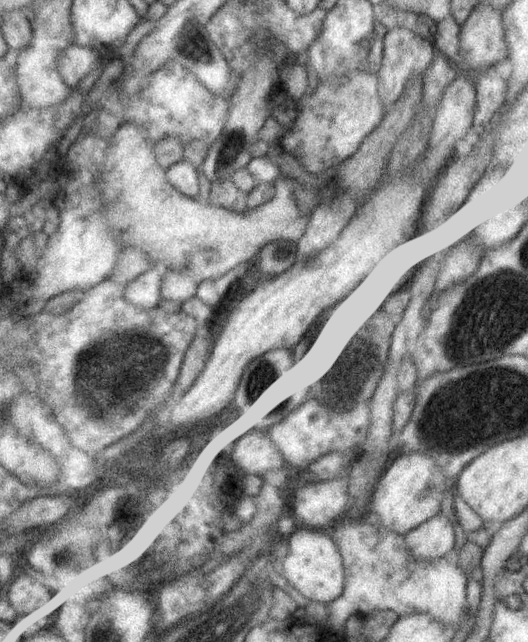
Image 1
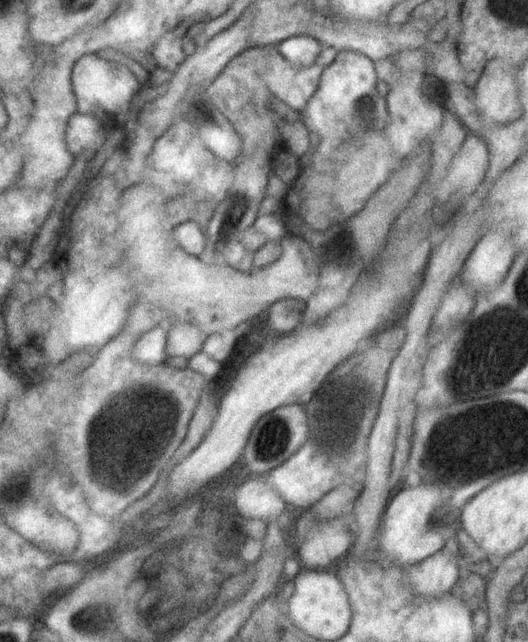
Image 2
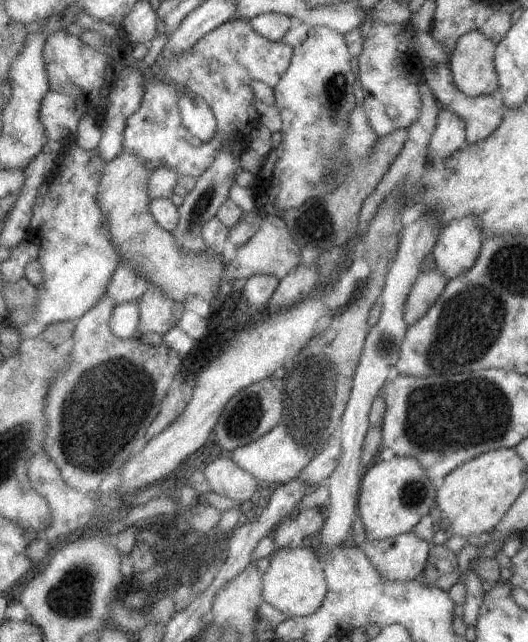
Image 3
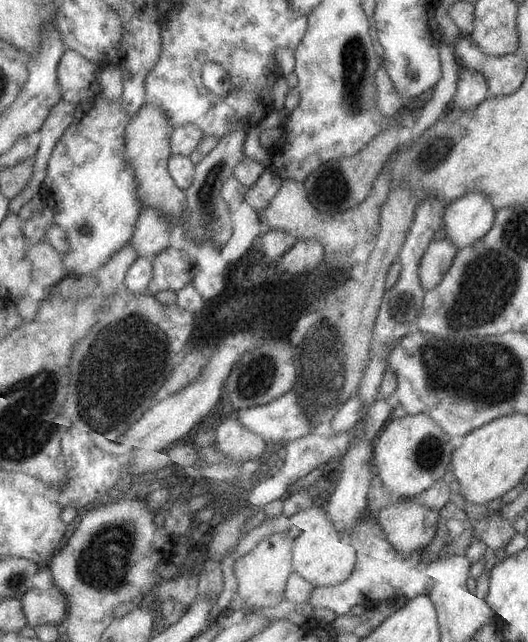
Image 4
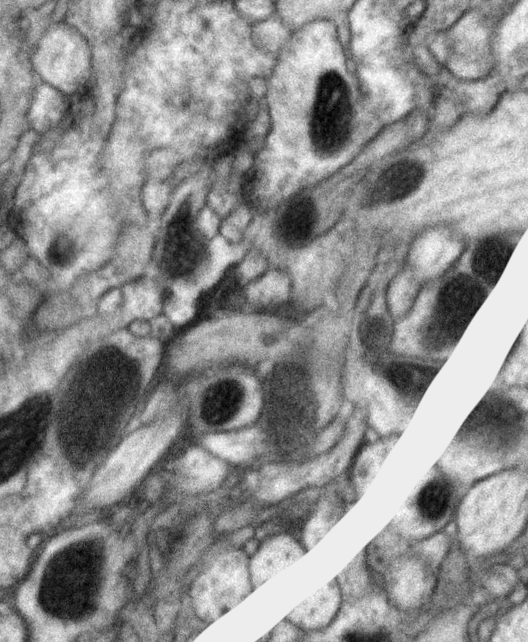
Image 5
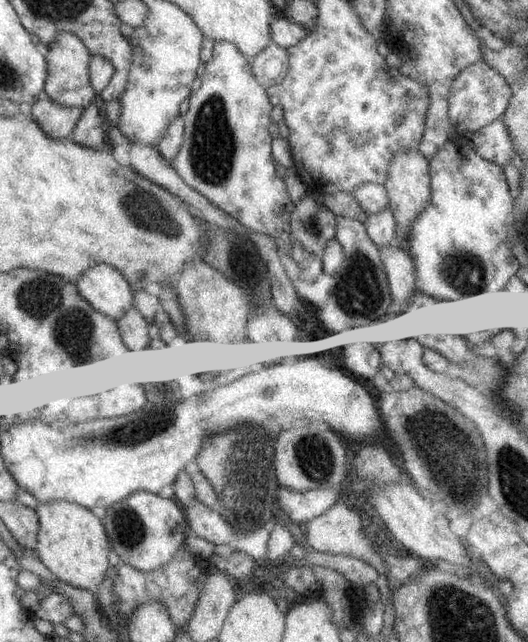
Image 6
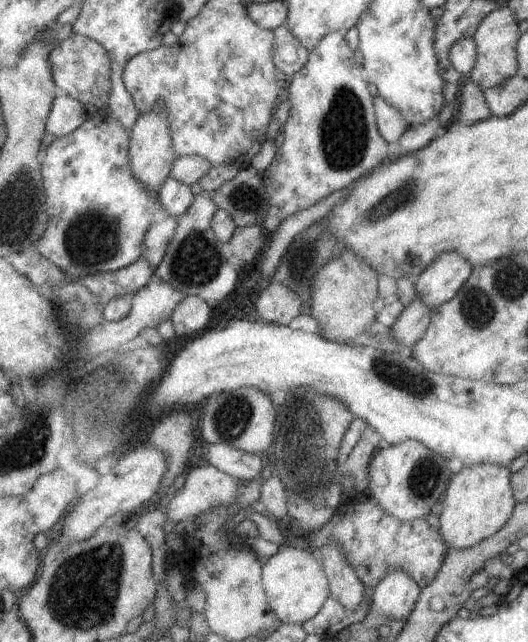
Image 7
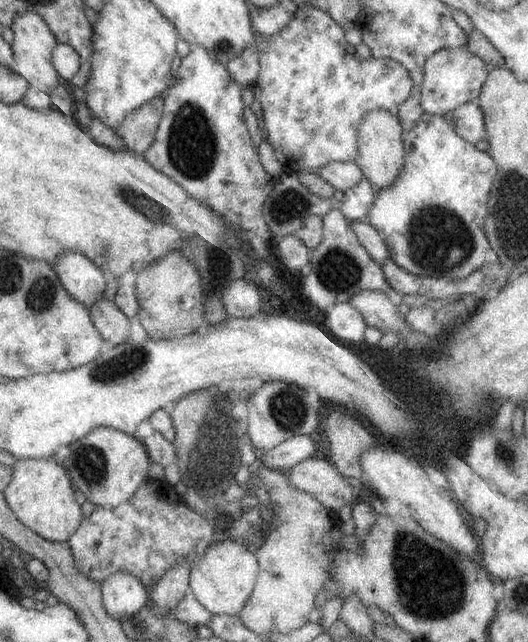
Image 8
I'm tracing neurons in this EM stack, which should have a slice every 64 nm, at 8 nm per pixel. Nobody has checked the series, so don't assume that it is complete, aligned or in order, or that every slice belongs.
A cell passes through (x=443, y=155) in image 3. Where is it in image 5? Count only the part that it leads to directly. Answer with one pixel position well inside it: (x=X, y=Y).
(x=449, y=109)

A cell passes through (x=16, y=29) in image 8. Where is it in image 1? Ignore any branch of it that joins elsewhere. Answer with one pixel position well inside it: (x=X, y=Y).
(x=482, y=41)

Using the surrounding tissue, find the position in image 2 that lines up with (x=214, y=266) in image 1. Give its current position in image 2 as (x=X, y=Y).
(x=219, y=322)

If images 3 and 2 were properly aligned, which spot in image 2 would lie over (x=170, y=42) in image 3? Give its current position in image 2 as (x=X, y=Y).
(x=198, y=65)

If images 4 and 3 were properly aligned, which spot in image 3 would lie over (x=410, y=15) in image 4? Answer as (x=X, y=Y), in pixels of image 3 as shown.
(x=393, y=53)

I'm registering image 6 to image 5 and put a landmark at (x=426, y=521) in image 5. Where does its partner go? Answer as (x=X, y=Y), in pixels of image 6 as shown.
(x=138, y=554)

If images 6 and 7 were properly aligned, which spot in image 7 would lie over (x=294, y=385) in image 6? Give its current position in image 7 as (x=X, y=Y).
(x=258, y=345)

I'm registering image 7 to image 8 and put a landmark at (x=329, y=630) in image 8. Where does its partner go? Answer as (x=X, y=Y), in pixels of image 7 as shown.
(x=189, y=639)

